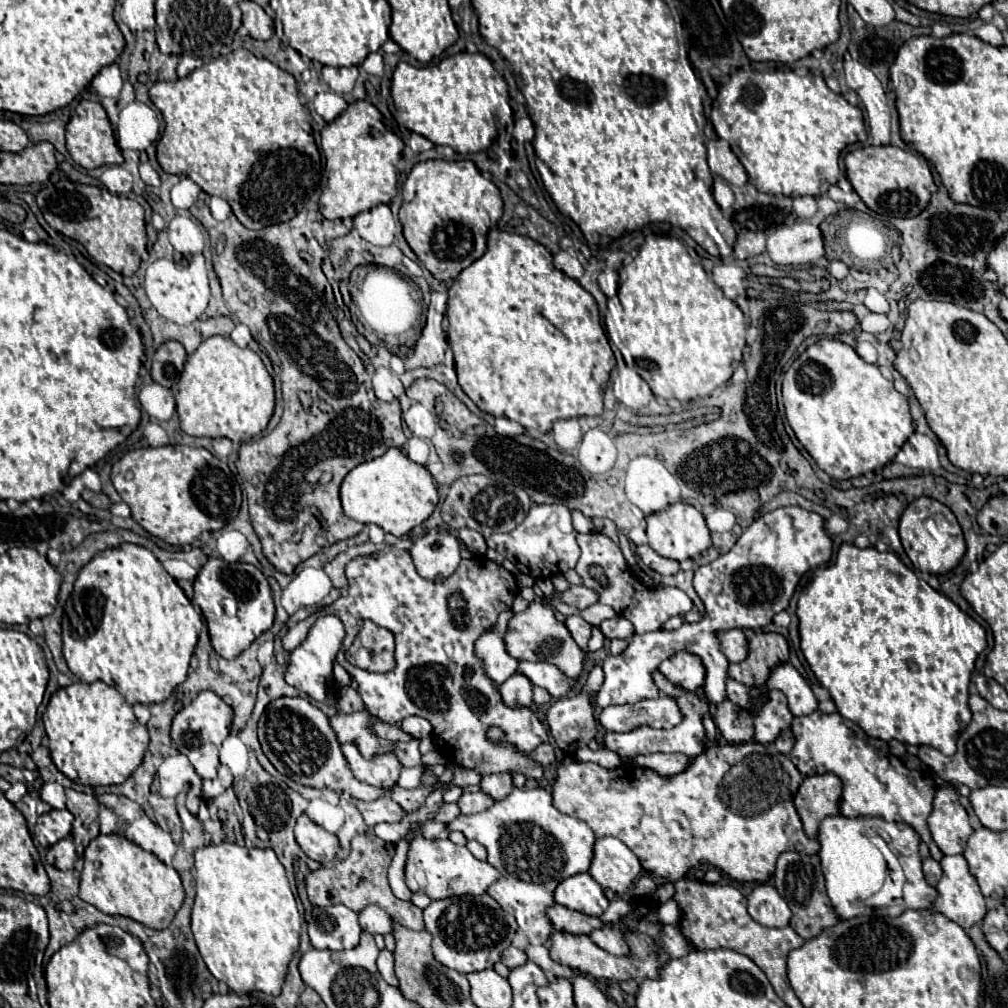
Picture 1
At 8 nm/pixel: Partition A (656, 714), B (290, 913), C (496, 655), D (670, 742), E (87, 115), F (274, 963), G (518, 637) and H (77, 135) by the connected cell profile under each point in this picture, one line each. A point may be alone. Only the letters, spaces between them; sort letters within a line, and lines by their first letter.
A
B F
C
D
E H
G

